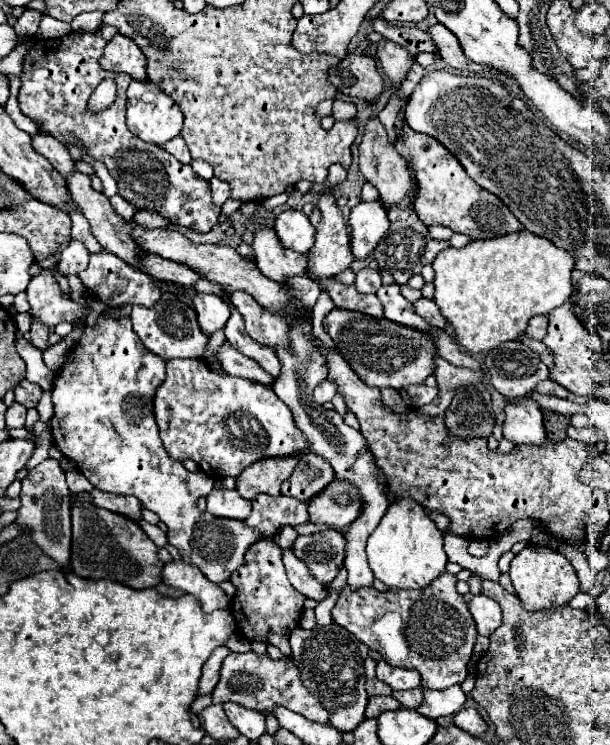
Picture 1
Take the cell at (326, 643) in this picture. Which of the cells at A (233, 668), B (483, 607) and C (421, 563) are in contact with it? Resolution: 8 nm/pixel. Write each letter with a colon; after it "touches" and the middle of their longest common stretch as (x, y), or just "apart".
A: touches (309, 690)
B: apart
C: apart

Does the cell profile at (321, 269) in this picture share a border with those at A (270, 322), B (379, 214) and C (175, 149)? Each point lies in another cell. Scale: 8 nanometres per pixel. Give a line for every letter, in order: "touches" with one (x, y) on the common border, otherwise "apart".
A: apart
B: touches (349, 244)
C: apart

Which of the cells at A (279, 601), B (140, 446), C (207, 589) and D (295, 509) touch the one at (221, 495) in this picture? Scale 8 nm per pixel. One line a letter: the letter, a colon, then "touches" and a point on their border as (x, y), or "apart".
A: apart
B: touches (223, 517)
C: apart
D: touches (250, 511)

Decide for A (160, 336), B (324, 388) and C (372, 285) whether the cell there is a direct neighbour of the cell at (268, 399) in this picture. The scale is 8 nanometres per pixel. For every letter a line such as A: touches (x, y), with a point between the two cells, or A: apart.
A: touches (185, 358)
B: apart
C: apart

